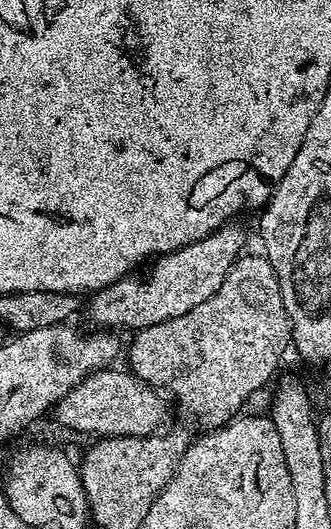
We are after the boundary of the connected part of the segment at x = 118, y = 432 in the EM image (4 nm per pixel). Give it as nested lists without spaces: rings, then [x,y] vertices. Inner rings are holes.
[[[108,368],[92,372],[58,400],[55,405],[58,422],[73,432],[90,432],[93,438],[151,436],[160,433],[166,427],[165,419],[169,416],[166,397],[158,389],[142,382],[132,371],[113,371]]]

